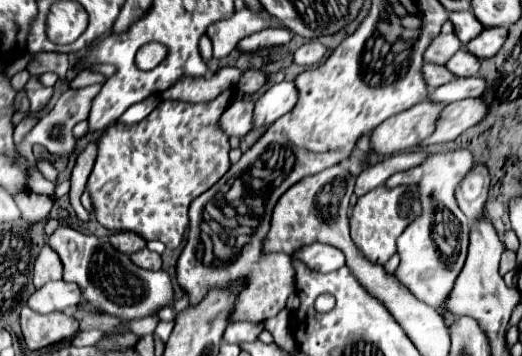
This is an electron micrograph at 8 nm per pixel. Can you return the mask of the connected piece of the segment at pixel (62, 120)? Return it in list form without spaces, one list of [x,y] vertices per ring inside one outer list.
[[[89,85],[89,87],[85,87],[85,89],[71,89],[71,91],[65,91],[65,93],[59,97],[59,101],[55,103],[55,107],[29,131],[29,135],[27,135],[25,141],[17,147],[17,151],[19,151],[25,159],[29,159],[31,165],[35,165],[35,157],[33,157],[33,153],[31,153],[31,147],[33,147],[35,143],[41,143],[41,145],[43,145],[47,151],[51,151],[51,153],[69,155],[69,153],[73,151],[73,147],[75,147],[73,127],[75,127],[75,123],[87,119],[89,109],[91,109],[91,99],[99,93],[99,89],[101,89],[101,85]]]

